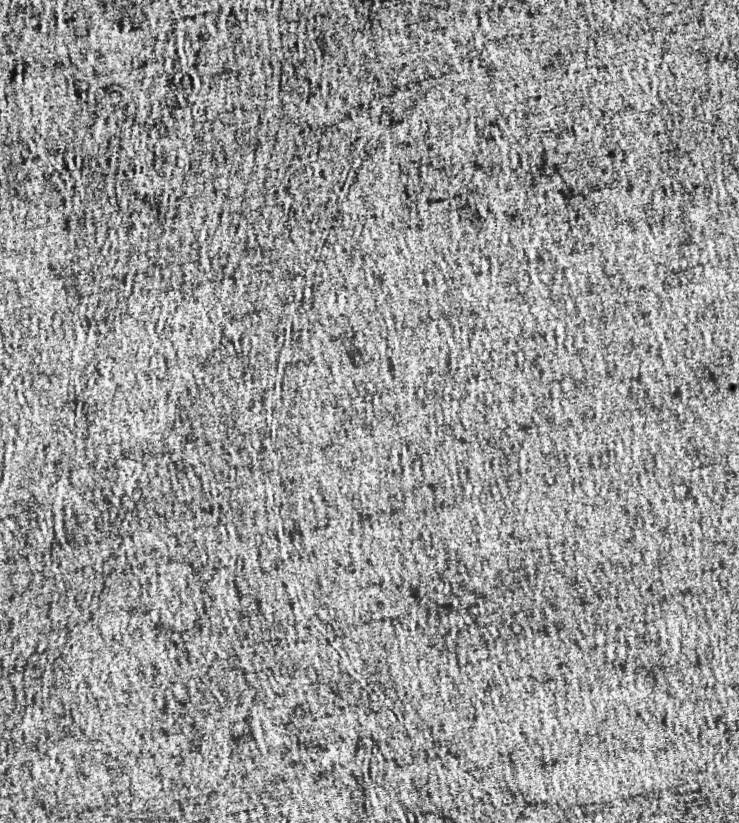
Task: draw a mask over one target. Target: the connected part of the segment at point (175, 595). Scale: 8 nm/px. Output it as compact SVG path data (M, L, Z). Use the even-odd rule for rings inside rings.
M168 560L168 562L160 564L148 578L146 612L156 626L164 626L174 632L190 630L198 622L198 618L204 614L202 582L200 582L200 576L196 574L196 570L182 560Z

